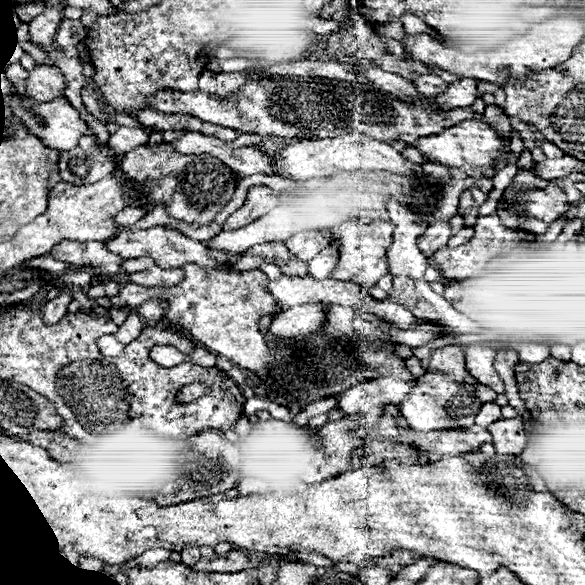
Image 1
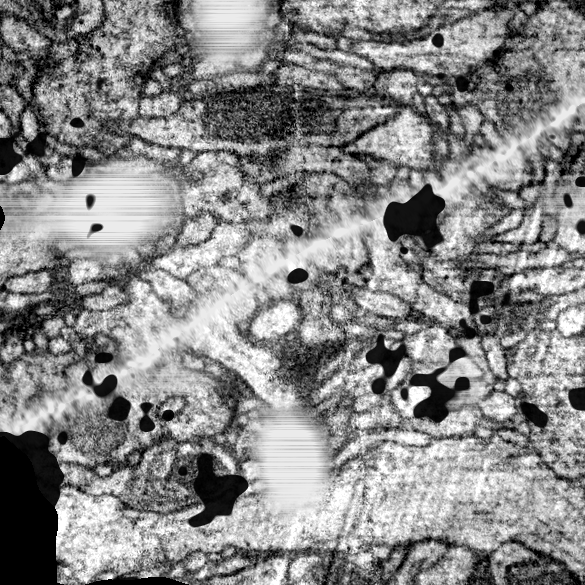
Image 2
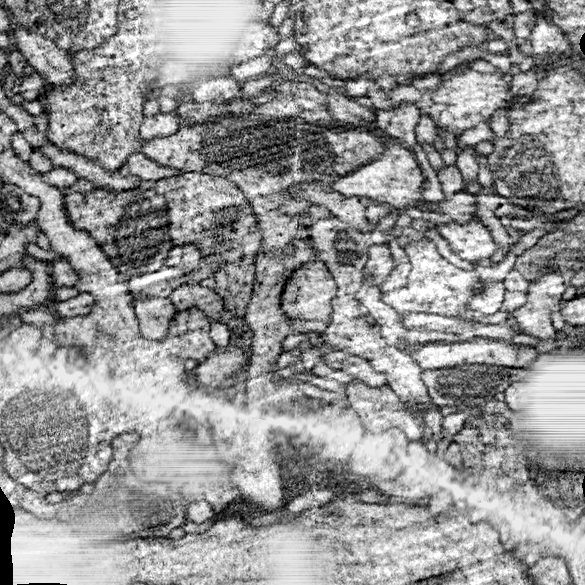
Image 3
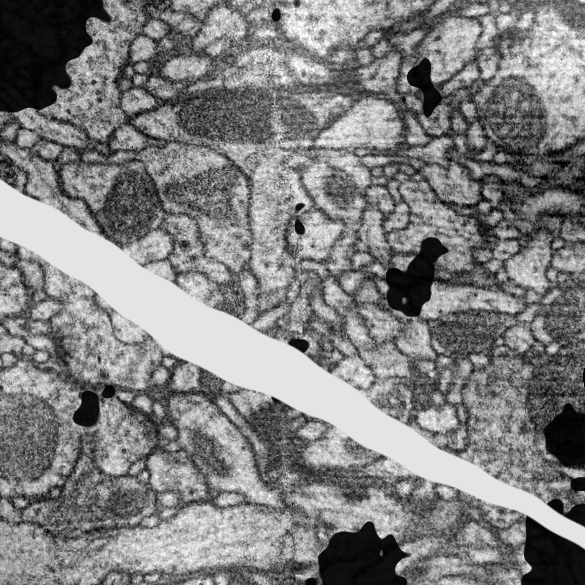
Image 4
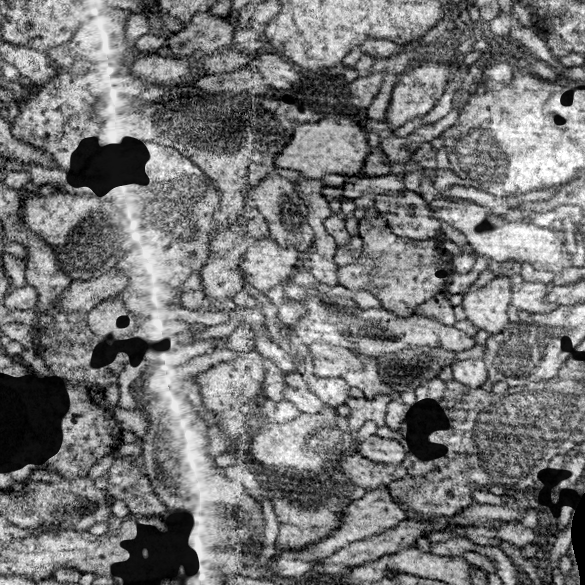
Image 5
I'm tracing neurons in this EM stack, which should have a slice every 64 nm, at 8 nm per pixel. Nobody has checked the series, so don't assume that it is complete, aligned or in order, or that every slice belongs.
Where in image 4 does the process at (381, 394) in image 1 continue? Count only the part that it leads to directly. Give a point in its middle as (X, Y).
(352, 372)

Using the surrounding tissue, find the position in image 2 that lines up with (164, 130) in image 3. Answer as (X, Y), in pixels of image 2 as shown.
(164, 113)

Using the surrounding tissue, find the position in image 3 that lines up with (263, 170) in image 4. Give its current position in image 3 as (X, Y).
(275, 209)

